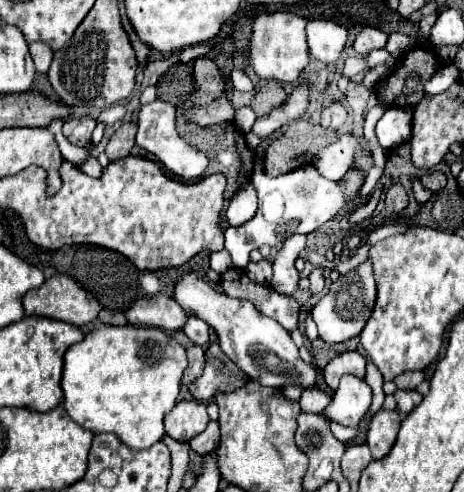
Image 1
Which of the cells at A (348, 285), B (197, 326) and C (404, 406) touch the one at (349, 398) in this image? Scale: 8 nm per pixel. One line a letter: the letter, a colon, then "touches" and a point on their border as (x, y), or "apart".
A: apart
B: apart
C: apart

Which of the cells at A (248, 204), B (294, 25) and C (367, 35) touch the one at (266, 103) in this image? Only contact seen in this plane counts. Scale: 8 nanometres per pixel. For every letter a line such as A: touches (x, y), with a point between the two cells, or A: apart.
A: apart
B: touches (274, 79)
C: apart

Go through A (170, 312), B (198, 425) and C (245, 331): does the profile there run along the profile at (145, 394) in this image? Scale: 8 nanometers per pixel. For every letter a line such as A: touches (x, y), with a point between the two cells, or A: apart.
A: touches (147, 326)
B: touches (164, 415)
C: apart

